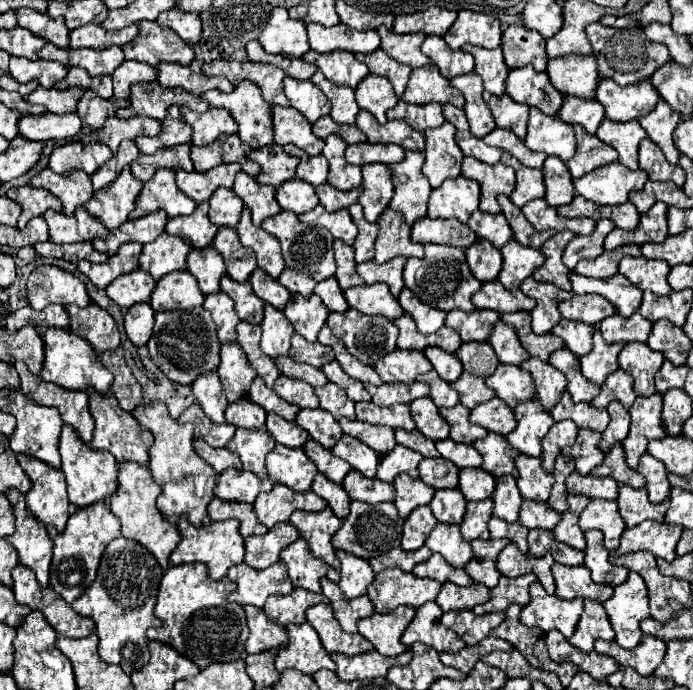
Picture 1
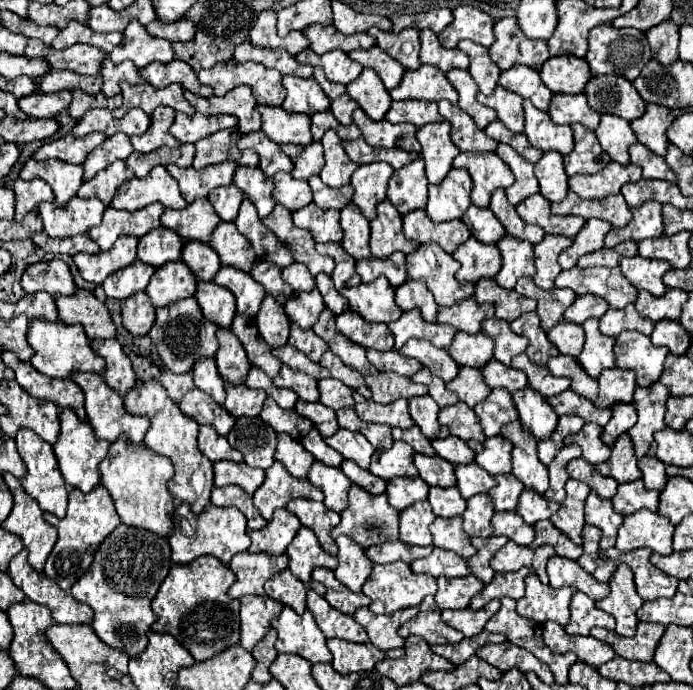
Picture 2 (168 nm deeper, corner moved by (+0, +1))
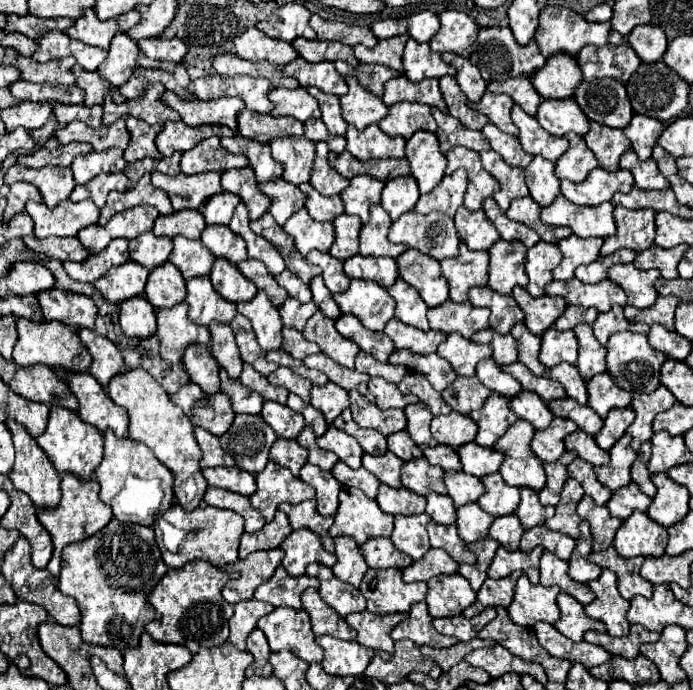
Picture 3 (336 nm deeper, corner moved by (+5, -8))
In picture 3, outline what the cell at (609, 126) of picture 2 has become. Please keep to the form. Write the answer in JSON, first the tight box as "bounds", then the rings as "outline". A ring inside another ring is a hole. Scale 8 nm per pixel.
{"bounds":[585,122,631,170],"outline":[[[599,122],[589,124],[585,142],[587,142],[589,150],[595,154],[595,158],[599,160],[599,166],[605,170],[617,170],[619,156],[631,148],[631,144],[621,128],[609,128]]]}

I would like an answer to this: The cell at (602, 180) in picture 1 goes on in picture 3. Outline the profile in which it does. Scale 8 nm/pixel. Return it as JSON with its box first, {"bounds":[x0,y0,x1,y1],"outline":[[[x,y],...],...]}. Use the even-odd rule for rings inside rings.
{"bounds":[561,168,635,206],"outline":[[[595,168],[583,182],[573,184],[569,180],[561,180],[561,194],[579,206],[595,206],[605,200],[613,200],[615,192],[631,192],[635,186],[629,170],[607,172],[603,168]]]}

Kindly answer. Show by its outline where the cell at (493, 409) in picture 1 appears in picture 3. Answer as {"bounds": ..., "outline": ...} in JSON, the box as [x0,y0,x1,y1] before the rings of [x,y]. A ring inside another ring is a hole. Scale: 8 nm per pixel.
{"bounds":[469,392,517,446],"outline":[[[491,392],[483,408],[471,412],[469,416],[479,426],[479,432],[475,436],[475,442],[479,446],[493,446],[499,436],[503,436],[503,432],[517,420],[515,412],[509,408],[509,398],[495,392]]]}

